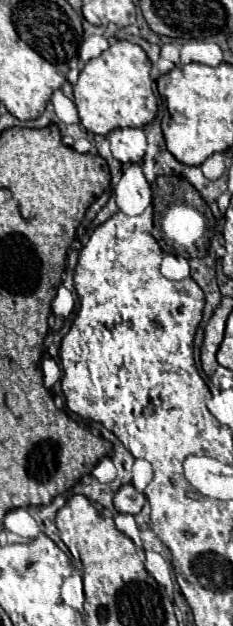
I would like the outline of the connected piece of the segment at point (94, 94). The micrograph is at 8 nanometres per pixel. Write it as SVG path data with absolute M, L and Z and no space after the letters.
M116 41L100 57L90 59L80 71L80 79L74 87L74 105L80 115L80 123L88 133L106 137L114 129L136 127L142 129L154 121L158 105L152 93L150 59L144 49L130 41Z

